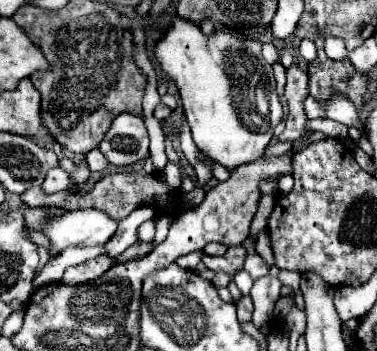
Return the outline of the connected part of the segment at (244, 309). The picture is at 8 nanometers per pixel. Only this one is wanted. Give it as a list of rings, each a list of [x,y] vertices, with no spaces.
[[[241,297],[241,301],[237,303],[237,317],[241,323],[245,321],[251,321],[251,315],[253,315],[253,303],[251,303],[251,297]]]

